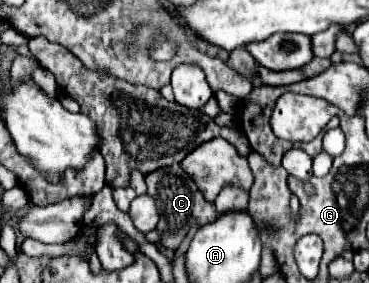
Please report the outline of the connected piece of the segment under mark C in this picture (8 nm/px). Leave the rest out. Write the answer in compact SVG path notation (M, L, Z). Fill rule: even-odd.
M170 166L170 168L154 170L152 174L146 176L146 184L148 184L148 194L156 200L156 206L162 214L160 222L158 222L158 230L162 232L162 238L160 238L158 246L162 250L174 252L182 244L182 240L184 240L184 236L186 236L186 232L190 230L192 224L198 222L200 226L204 226L204 224L212 222L214 218L218 218L216 206L202 198L202 192L198 190L196 182L184 170L180 174L180 168Z

